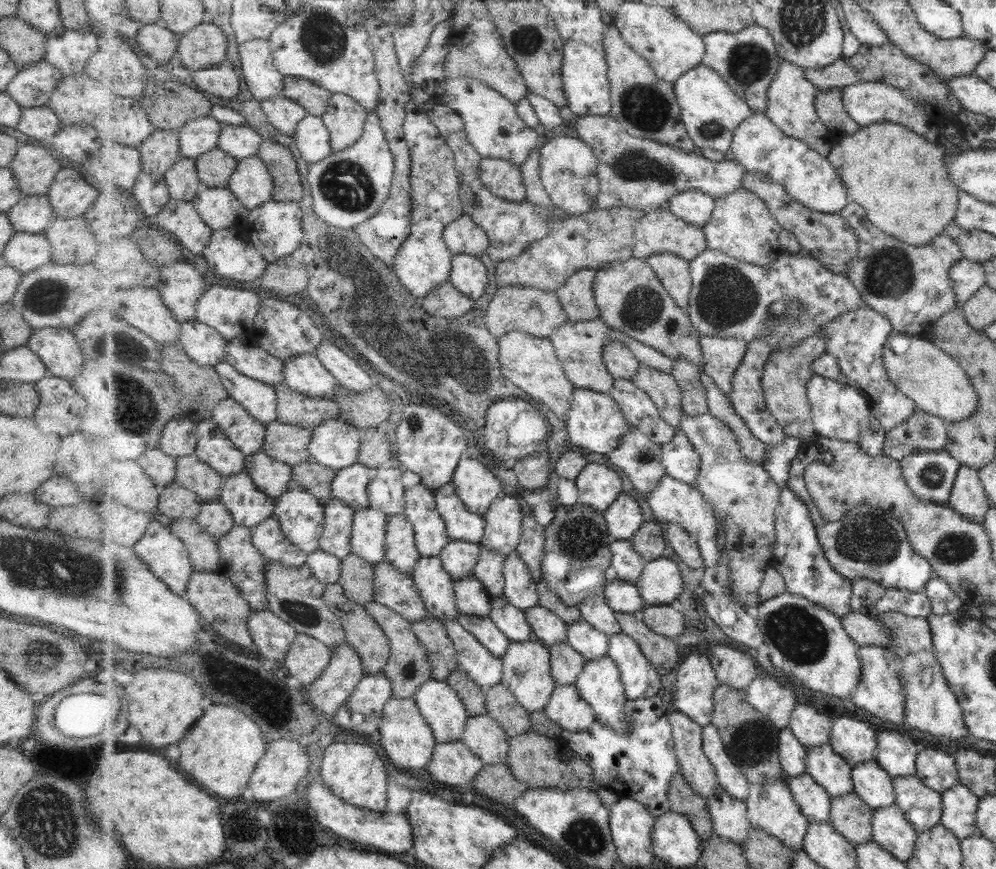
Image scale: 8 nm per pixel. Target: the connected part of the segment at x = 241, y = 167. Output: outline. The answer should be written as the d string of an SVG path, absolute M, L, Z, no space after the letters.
M250 156L238 161L238 169L231 175L228 188L251 210L274 198L274 177L261 157Z

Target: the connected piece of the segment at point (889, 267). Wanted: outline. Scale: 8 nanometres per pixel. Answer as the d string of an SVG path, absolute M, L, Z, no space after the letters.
M853 200L840 215L860 238L859 253L849 266L847 278L862 295L864 304L891 319L897 332L916 335L958 306L949 276L951 266L961 259L954 238L941 234L926 246L910 246L875 226L867 218L866 207Z

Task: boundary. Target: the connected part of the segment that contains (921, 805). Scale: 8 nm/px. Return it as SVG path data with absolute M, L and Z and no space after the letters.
M914 775L895 777L891 780L897 805L904 811L910 826L916 832L933 829L942 814L942 802L939 802L939 794L933 792L930 787L924 784Z

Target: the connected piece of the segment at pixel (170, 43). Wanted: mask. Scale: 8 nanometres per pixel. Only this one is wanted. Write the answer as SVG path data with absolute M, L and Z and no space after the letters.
M160 22L142 25L136 38L136 45L141 52L149 54L152 61L168 62L178 52L180 36Z

